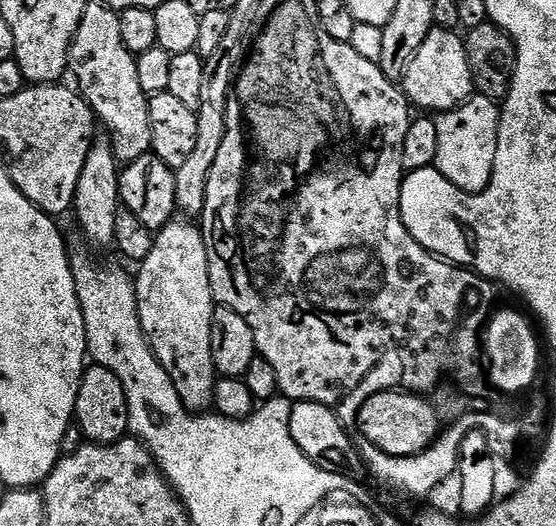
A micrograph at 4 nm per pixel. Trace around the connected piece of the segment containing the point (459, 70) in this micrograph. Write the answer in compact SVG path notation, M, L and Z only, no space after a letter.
M430 30L428 40L424 40L424 44L420 44L420 52L416 52L416 60L408 64L408 72L402 77L400 89L411 107L418 109L419 106L422 112L455 110L468 101L475 88L463 35L453 30Z

